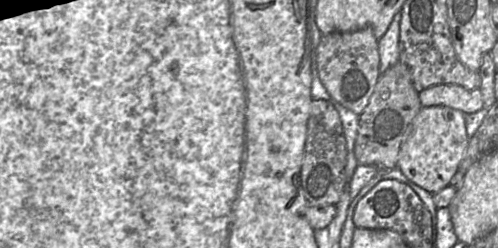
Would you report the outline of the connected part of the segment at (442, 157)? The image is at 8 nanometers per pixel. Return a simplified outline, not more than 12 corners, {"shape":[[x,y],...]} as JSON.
{"shape":[[422,107],[397,167],[432,195],[450,185],[470,140],[464,115]]}

